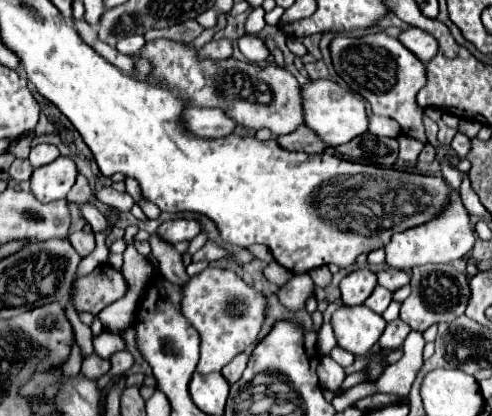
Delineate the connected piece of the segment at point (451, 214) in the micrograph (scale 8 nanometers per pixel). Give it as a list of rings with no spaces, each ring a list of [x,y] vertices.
[[[455,196],[451,206],[447,206],[447,210],[443,210],[443,214],[435,218],[435,222],[427,222],[423,226],[415,226],[401,234],[393,234],[391,242],[385,246],[387,266],[409,272],[411,268],[423,264],[453,262],[463,258],[473,248],[473,244],[475,244],[475,230],[471,230],[469,226],[469,212],[465,210],[459,196]]]

